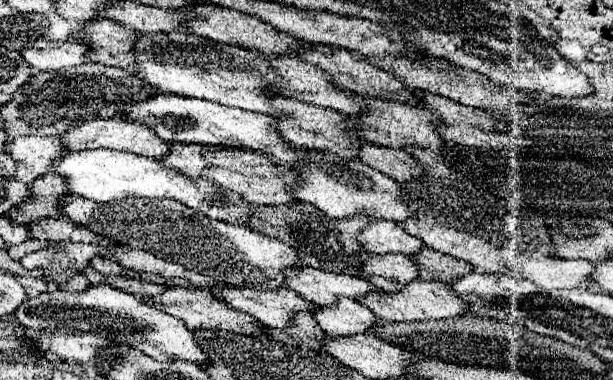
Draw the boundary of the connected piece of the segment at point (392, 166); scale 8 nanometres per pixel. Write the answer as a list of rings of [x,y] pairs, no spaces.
[[[367,142],[361,146],[359,158],[367,166],[371,166],[387,176],[393,176],[393,180],[397,180],[399,184],[405,184],[413,178],[421,178],[421,174],[425,174],[425,168],[407,150],[381,148],[381,146]]]

